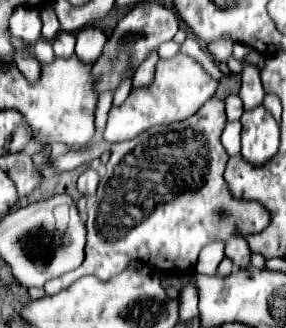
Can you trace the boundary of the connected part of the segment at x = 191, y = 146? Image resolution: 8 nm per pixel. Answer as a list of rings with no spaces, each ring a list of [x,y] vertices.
[[[213,97],[197,111],[195,117],[191,115],[185,121],[151,127],[131,141],[105,143],[103,147],[111,153],[111,159],[107,163],[107,171],[103,179],[99,181],[95,203],[87,217],[85,261],[75,271],[63,275],[57,283],[51,281],[49,285],[45,285],[45,291],[53,293],[65,289],[85,275],[95,275],[101,281],[109,281],[111,277],[125,271],[131,261],[143,261],[159,271],[191,273],[191,269],[197,263],[199,251],[207,243],[215,239],[227,241],[233,235],[233,229],[239,229],[243,233],[257,233],[265,229],[265,225],[269,223],[267,209],[259,203],[233,199],[223,179],[225,163],[229,159],[229,155],[221,145],[221,133],[225,121],[227,121],[225,103]]]

